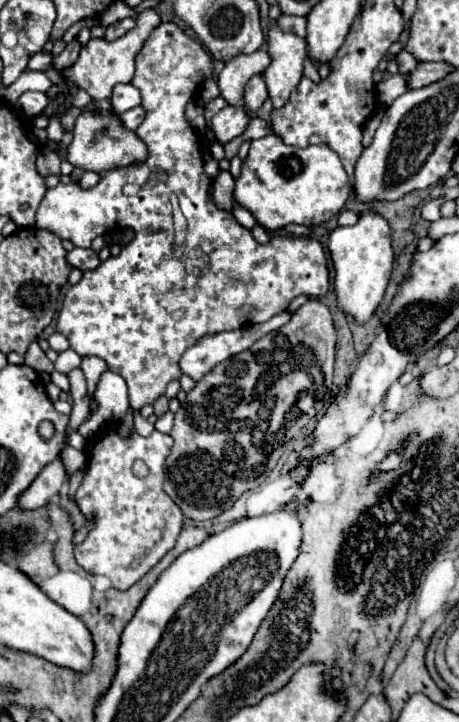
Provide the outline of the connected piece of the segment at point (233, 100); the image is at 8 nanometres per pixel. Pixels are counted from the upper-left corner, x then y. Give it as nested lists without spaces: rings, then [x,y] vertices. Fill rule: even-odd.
[[[261,48],[253,54],[239,54],[237,58],[229,60],[217,78],[221,96],[231,106],[241,106],[247,80],[253,74],[261,74],[269,66],[269,62],[271,60],[269,60],[269,54],[265,48]]]

